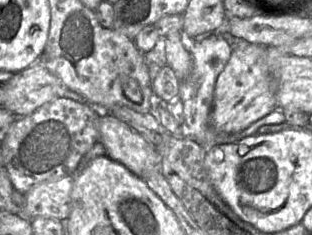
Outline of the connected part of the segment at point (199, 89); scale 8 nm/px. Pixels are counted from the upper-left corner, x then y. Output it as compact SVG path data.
M213 33L201 40L190 42L190 53L193 59L193 70L186 79L179 82L178 97L183 102L184 114L183 136L194 140L208 151L217 145L235 143L245 137L253 136L264 125L280 124L286 121L283 111L276 109L239 133L218 132L211 122L214 88L219 74L223 71L232 55L232 48L220 34Z

